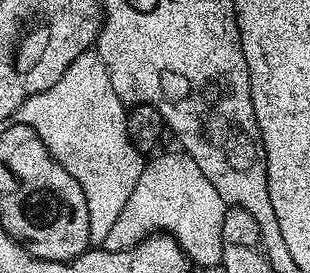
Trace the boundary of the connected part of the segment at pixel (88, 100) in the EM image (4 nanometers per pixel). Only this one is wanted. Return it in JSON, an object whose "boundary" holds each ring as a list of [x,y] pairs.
{"boundary":[[[95,51],[77,55],[77,59],[73,59],[73,63],[69,63],[65,75],[61,75],[61,79],[57,83],[53,83],[53,87],[49,87],[49,91],[33,95],[21,106],[17,114],[18,124],[33,127],[33,131],[37,131],[41,143],[45,143],[49,155],[53,155],[53,159],[57,159],[57,163],[61,163],[61,167],[65,167],[65,171],[69,171],[69,175],[73,175],[73,179],[77,179],[78,188],[85,195],[87,206],[89,207],[89,235],[91,236],[91,245],[95,247],[102,246],[105,235],[109,235],[110,229],[113,228],[113,223],[121,216],[121,207],[125,207],[129,195],[133,195],[133,186],[137,184],[137,179],[141,175],[145,164],[144,154],[133,144],[127,134],[127,114],[128,110],[117,95],[117,91],[113,91],[113,83],[109,83],[109,71],[105,67],[105,63],[99,58],[98,52]]]}

